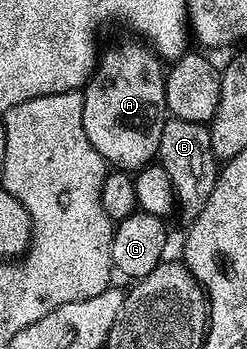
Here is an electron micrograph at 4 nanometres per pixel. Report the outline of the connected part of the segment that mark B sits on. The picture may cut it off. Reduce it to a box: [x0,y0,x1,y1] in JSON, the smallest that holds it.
[157,118,220,218]

